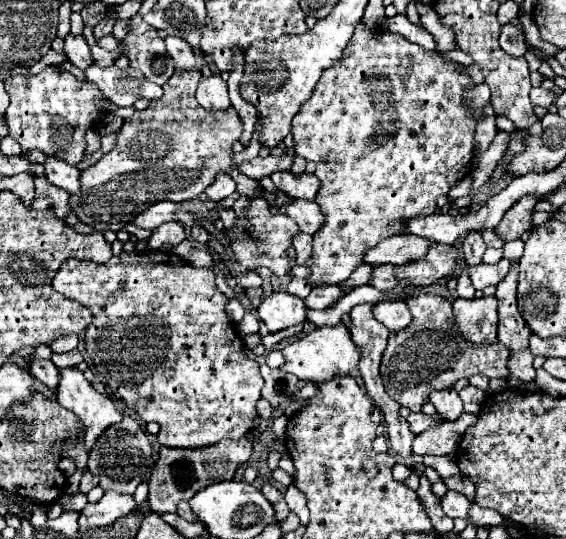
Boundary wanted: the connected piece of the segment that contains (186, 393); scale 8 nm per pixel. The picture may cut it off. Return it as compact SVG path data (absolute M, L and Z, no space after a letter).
M144 250L144 252L122 252L120 256L112 256L106 264L96 264L90 260L76 260L70 258L62 264L60 272L52 278L52 288L68 298L78 300L80 304L84 304L86 308L90 308L94 312L94 320L92 324L86 328L86 350L94 362L94 368L98 370L98 374L104 378L104 384L108 384L112 396L120 402L124 402L130 410L134 410L142 422L158 422L160 424L160 432L156 436L160 446L168 446L168 448L202 448L202 446L210 446L220 442L222 438L240 438L252 432L252 420L256 416L256 402L260 398L260 390L262 390L262 376L260 376L260 366L256 360L248 358L246 354L246 346L242 348L242 338L238 336L238 328L232 322L232 318L226 314L226 304L228 298L218 290L216 286L216 274L210 268L194 268L188 262L182 260L174 260L178 258L174 252L168 250Z

